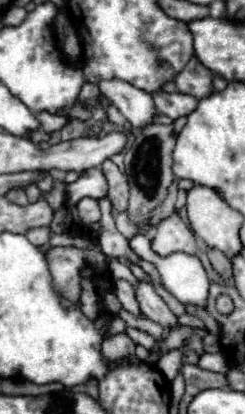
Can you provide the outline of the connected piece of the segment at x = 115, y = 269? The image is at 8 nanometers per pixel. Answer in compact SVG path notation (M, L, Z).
M110 260L110 264L108 264L108 270L110 270L110 274L112 274L112 278L116 278L116 280L126 280L126 282L130 282L132 286L136 286L138 284L138 278L132 274L132 270L126 266L126 264L122 264L120 260Z

